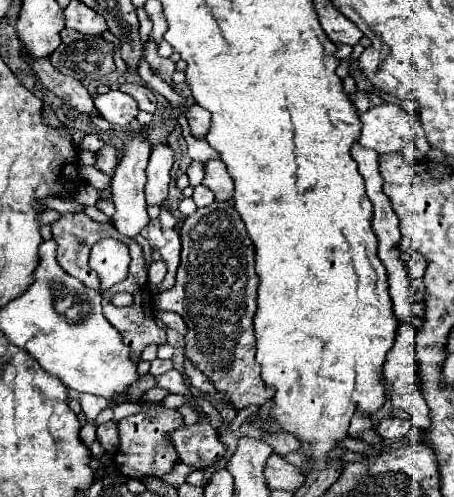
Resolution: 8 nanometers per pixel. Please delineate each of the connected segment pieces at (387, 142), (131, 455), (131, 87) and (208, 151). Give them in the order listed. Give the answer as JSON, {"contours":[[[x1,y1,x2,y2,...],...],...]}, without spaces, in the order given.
{"contours":[[[385,102,361,114,361,146,375,150,379,156,397,154,413,140,411,116,397,104]],[[159,410,159,412,141,412,119,420,119,450,115,454,115,464,121,474,125,476,165,476,173,470,179,462,177,452,165,440,165,434,177,426,179,416,173,410]],[[121,84,119,88,121,88,125,94,133,96,133,98,137,100,139,110,155,112,155,104,157,104,157,100,155,100,155,94,153,94,147,86,143,86,143,84]],[[182,114,179,115,177,121,182,127,182,135,187,144,188,155,193,161,205,162,219,159,219,153,211,148,205,139,198,139,190,133,187,119]]]}

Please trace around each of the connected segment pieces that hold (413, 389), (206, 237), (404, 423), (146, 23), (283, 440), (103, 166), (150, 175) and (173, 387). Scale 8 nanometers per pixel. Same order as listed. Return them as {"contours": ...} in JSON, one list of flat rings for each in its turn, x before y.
{"contours":[[[401,324,395,336,395,346,387,352,387,362,383,366,383,378,391,386,391,402,395,408,403,408,411,414,411,422,421,428,431,428,431,410,427,408,427,402,423,398,423,384,419,378,419,366,415,360,415,328]],[[213,202,205,208,197,208,191,216,185,218,181,230,181,266,177,270,177,284,169,292,159,292,155,304,159,310,173,310,183,314,187,324,184,355,190,359,217,386,217,392,235,400,235,410,247,406,263,406,273,392,261,380,261,366,255,362,255,332,253,332,253,314,255,314,255,292,259,278,255,274,253,260,253,242,247,236,245,224,241,222,237,210,231,202]],[[387,418,383,420,379,426,377,426,377,432,383,436,383,438,401,438,409,432,411,428,411,422,409,420,401,420,401,418]],[[142,6,141,8,139,8,139,10,137,10,137,16,140,23,139,32,140,32,141,39,143,40,144,49,145,49,147,40,152,30,152,22,148,18,144,6]],[[263,432,263,442,267,442,279,456,287,456,289,452,299,448,299,440,287,432]],[[105,144,99,152,95,152,95,156,95,168,111,178,115,168,119,166,119,148,115,148,113,144]],[[167,144,153,146,149,166,147,166,147,184,145,184,147,206,159,206,167,198,171,166,173,166,171,148]],[[176,369,169,370,169,372,161,374,161,376,157,376,155,382,157,382,159,388,165,388,165,390,169,390,169,392,181,392,181,394,185,394,187,398,191,396,189,390,187,390,185,384,183,384,183,376,181,376,181,373,177,372]]]}

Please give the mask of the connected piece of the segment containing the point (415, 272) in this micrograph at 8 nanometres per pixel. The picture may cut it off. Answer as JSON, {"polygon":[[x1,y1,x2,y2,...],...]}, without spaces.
{"polygon":[[411,254,409,260,405,258,405,264,407,264,407,274,411,276,411,280,415,280,415,278,421,278,423,276,425,266,427,266,427,260,421,254]]}

